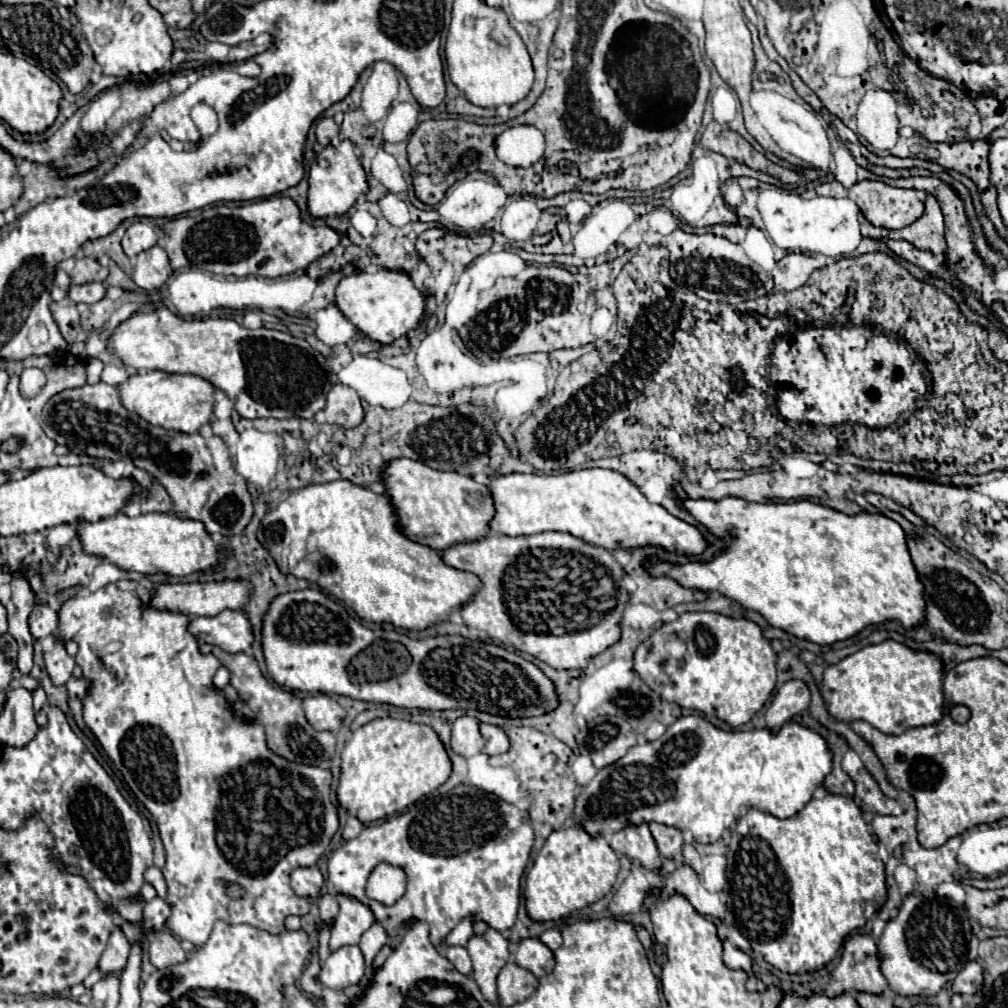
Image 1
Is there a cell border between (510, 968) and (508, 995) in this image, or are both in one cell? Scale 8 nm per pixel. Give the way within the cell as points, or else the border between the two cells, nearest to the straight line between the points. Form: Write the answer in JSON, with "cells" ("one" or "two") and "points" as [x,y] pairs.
{"cells":"one","points":[[507,994]]}

